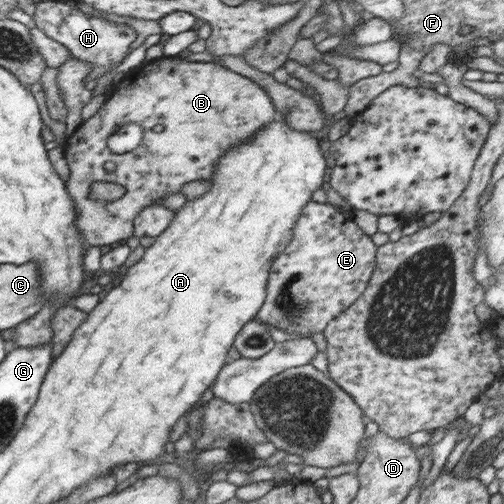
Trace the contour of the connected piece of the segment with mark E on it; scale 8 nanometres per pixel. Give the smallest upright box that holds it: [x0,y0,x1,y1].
[257,200,377,337]

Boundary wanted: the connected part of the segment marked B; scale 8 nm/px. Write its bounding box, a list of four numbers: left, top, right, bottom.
[63,56,277,249]

